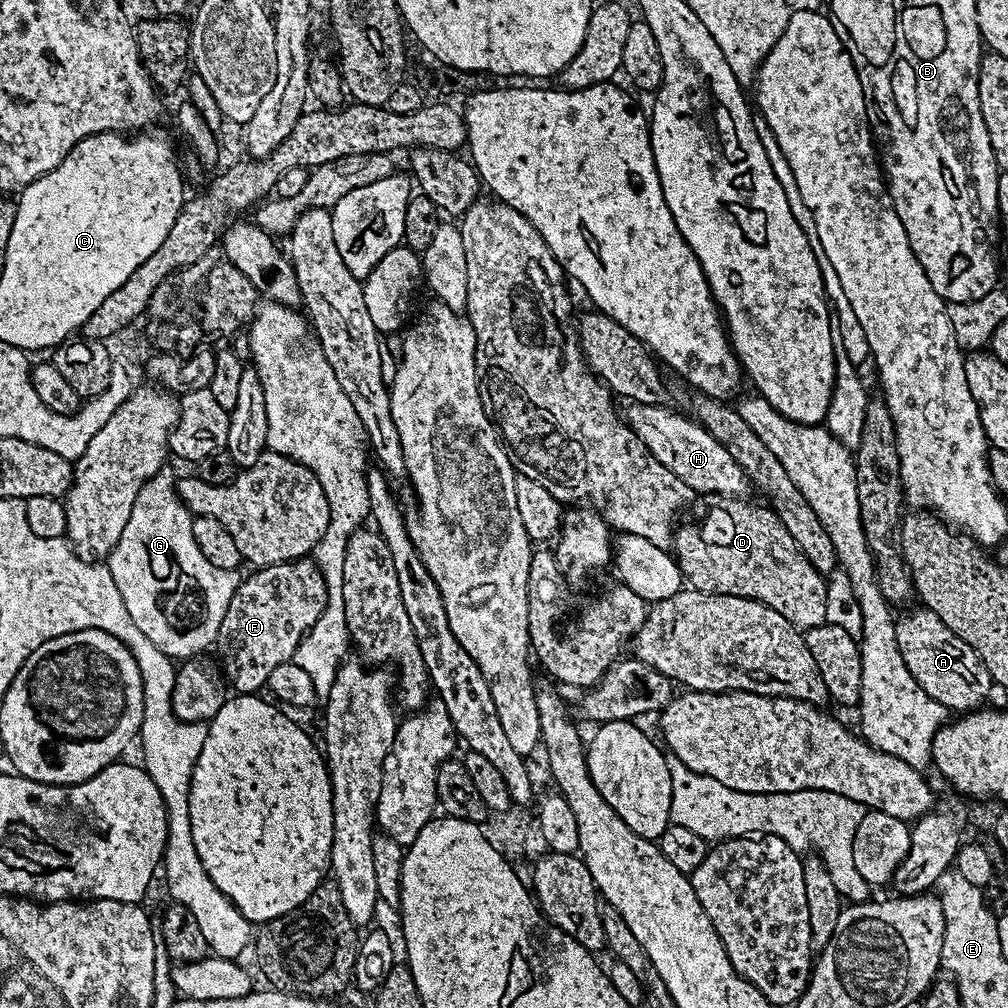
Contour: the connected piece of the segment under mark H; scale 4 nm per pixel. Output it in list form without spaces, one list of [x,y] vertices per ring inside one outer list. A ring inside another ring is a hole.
[[[633,401],[624,410],[629,428],[638,434],[648,452],[671,473],[698,494],[743,497],[749,491],[748,476],[731,457],[730,452],[695,419],[674,412],[660,404],[644,404]]]

